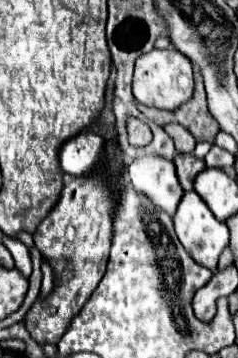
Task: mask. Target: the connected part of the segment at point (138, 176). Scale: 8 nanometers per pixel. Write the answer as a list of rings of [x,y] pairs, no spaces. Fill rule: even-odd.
[[[145,156],[133,160],[133,164],[127,168],[127,174],[137,194],[151,198],[151,202],[169,216],[175,214],[183,198],[183,188],[177,180],[173,162],[159,156]]]

